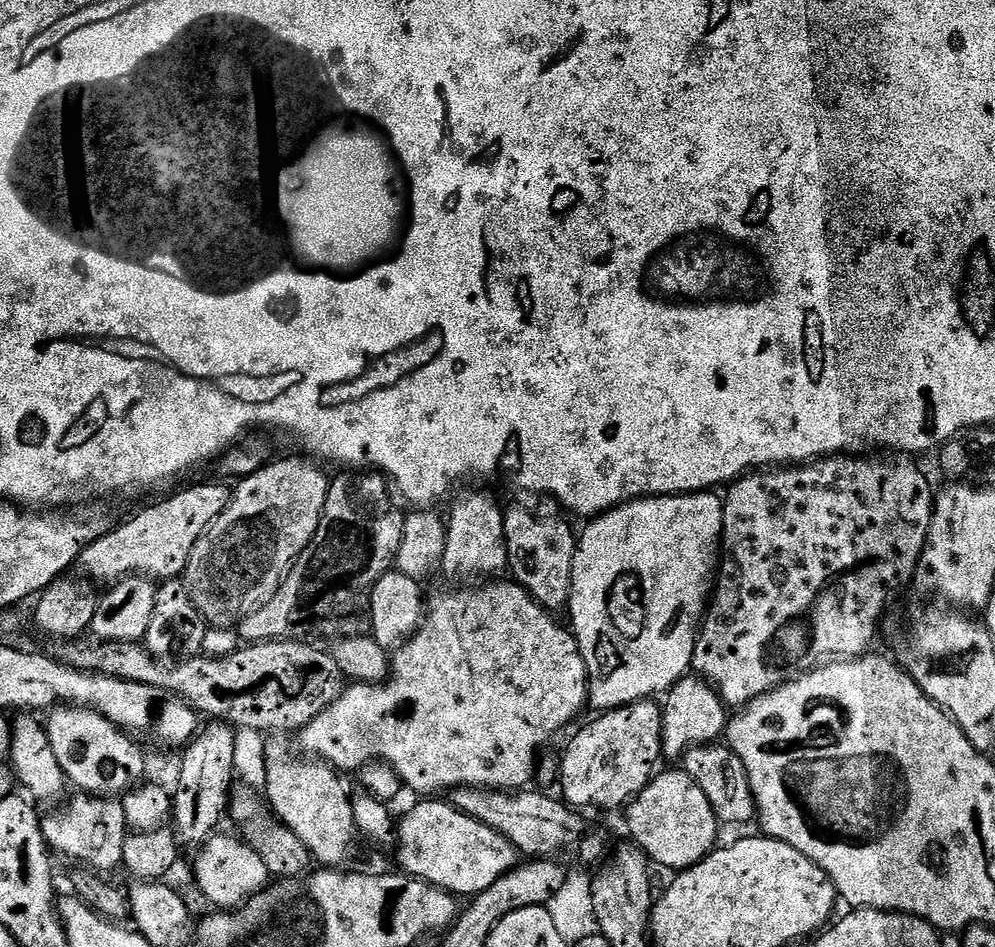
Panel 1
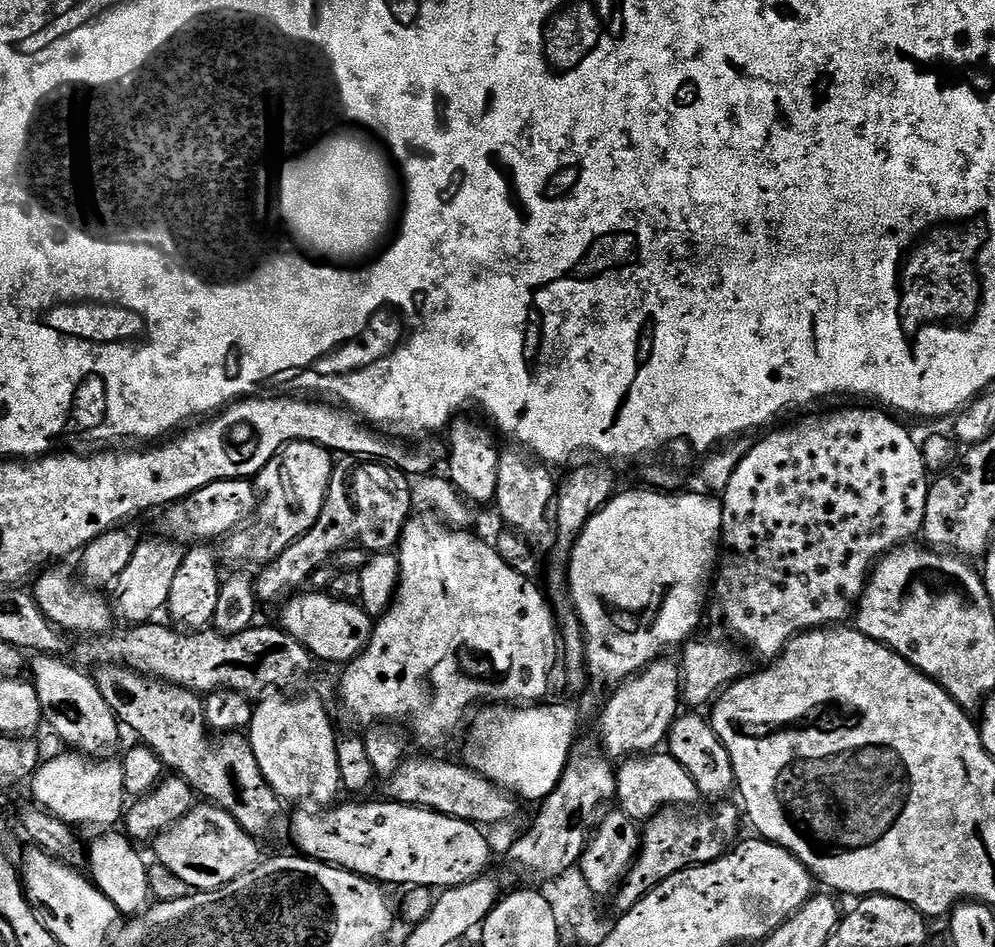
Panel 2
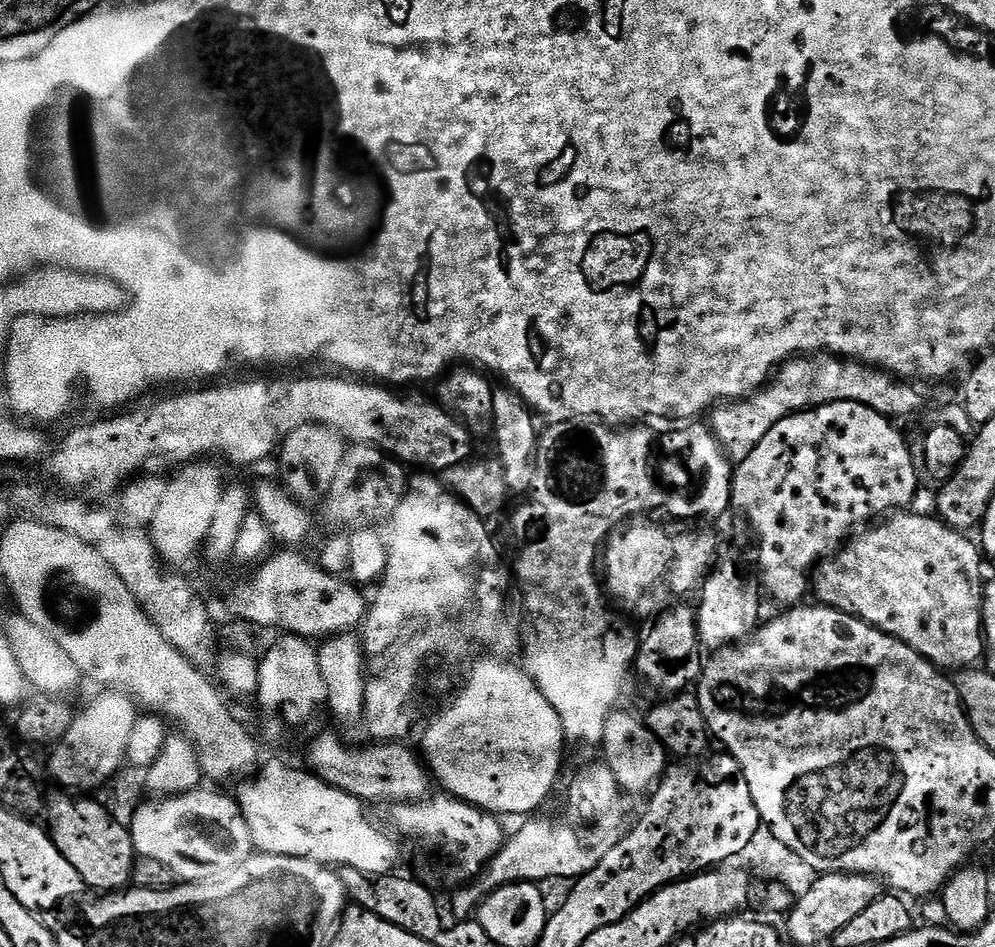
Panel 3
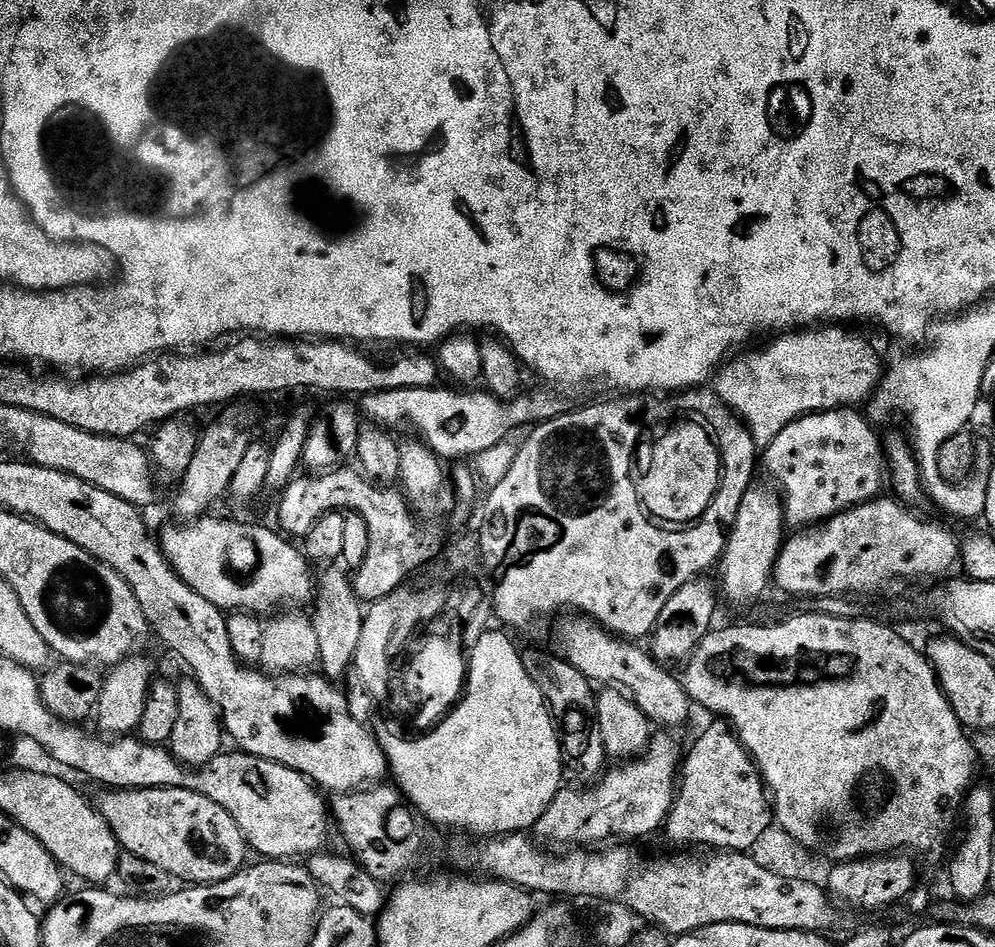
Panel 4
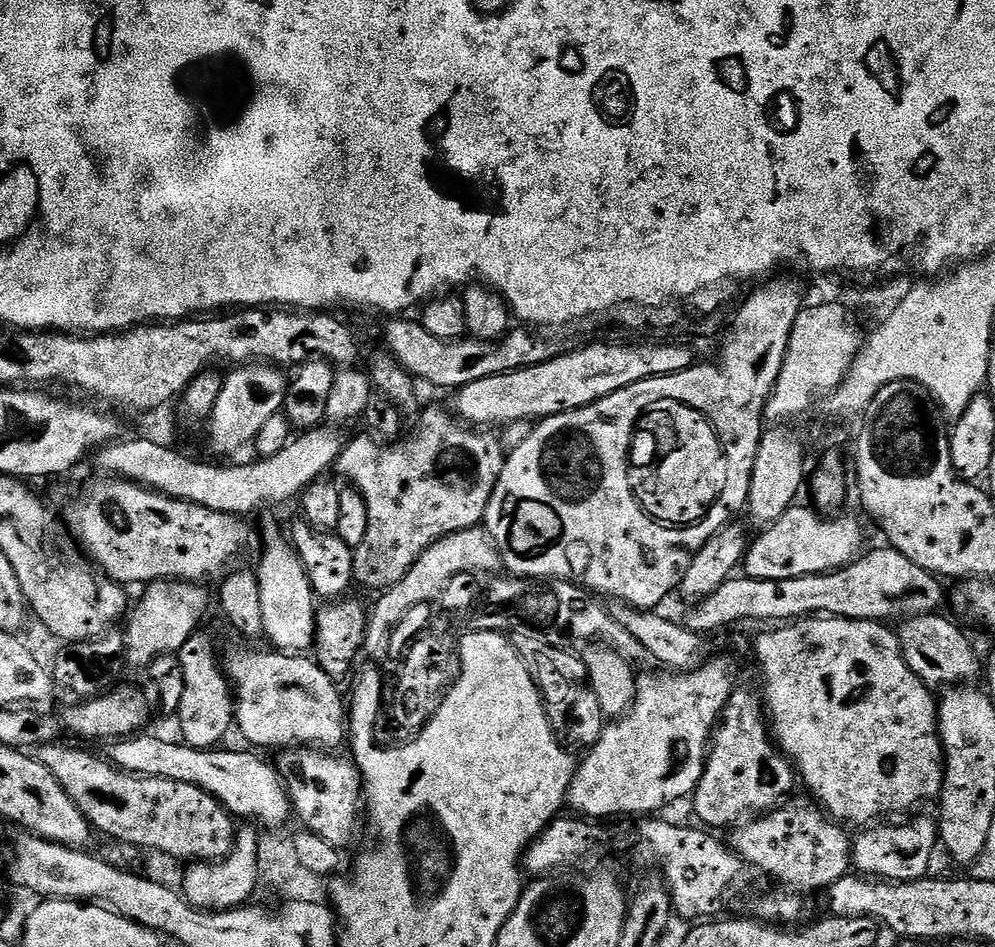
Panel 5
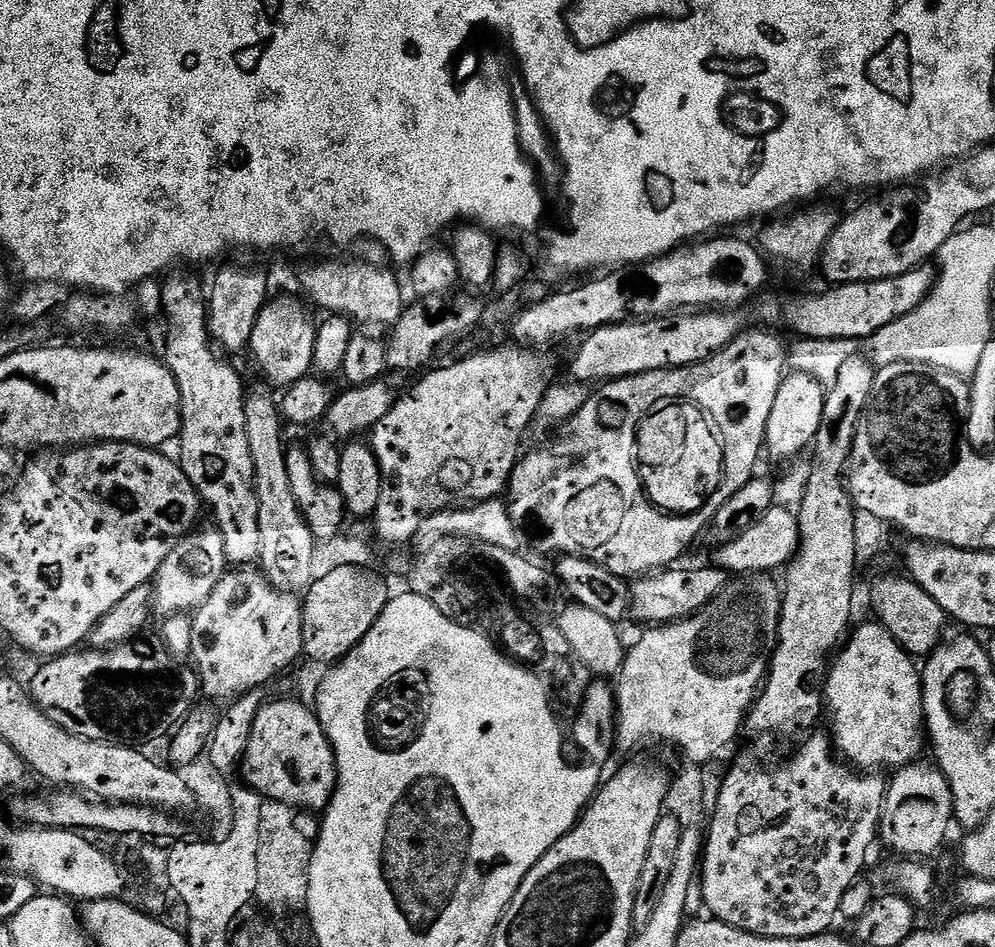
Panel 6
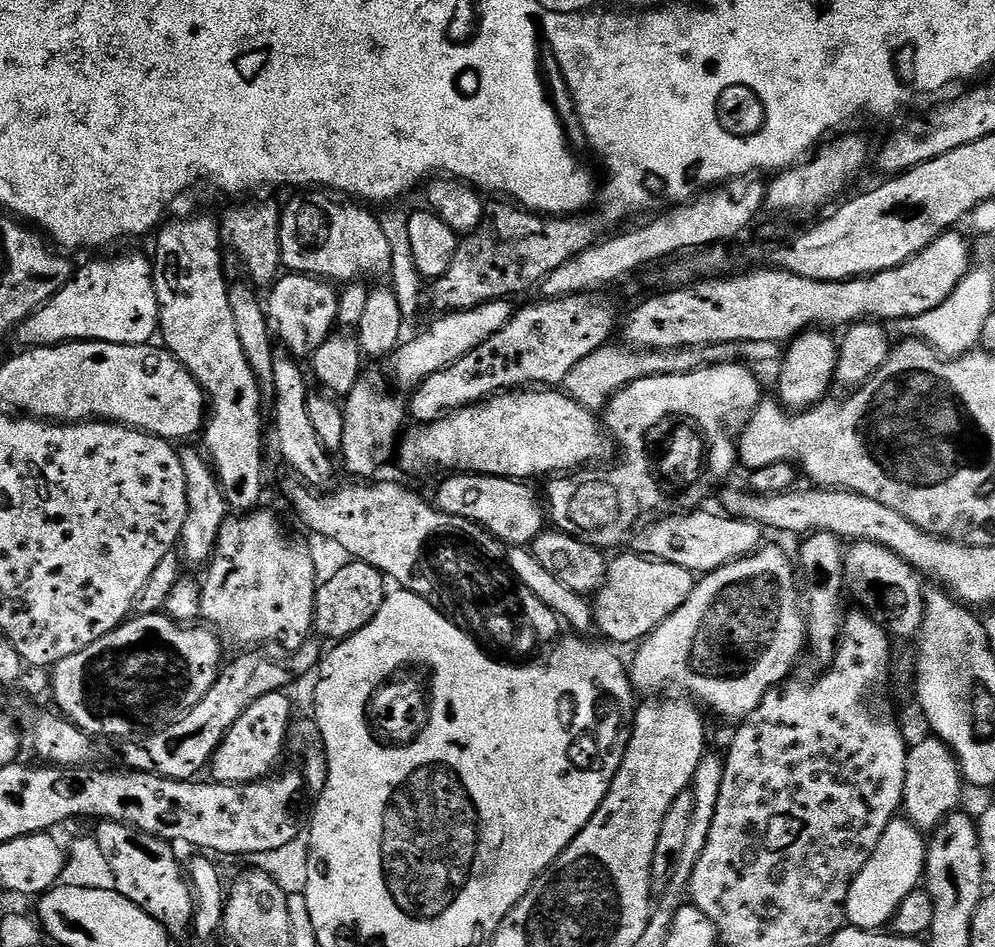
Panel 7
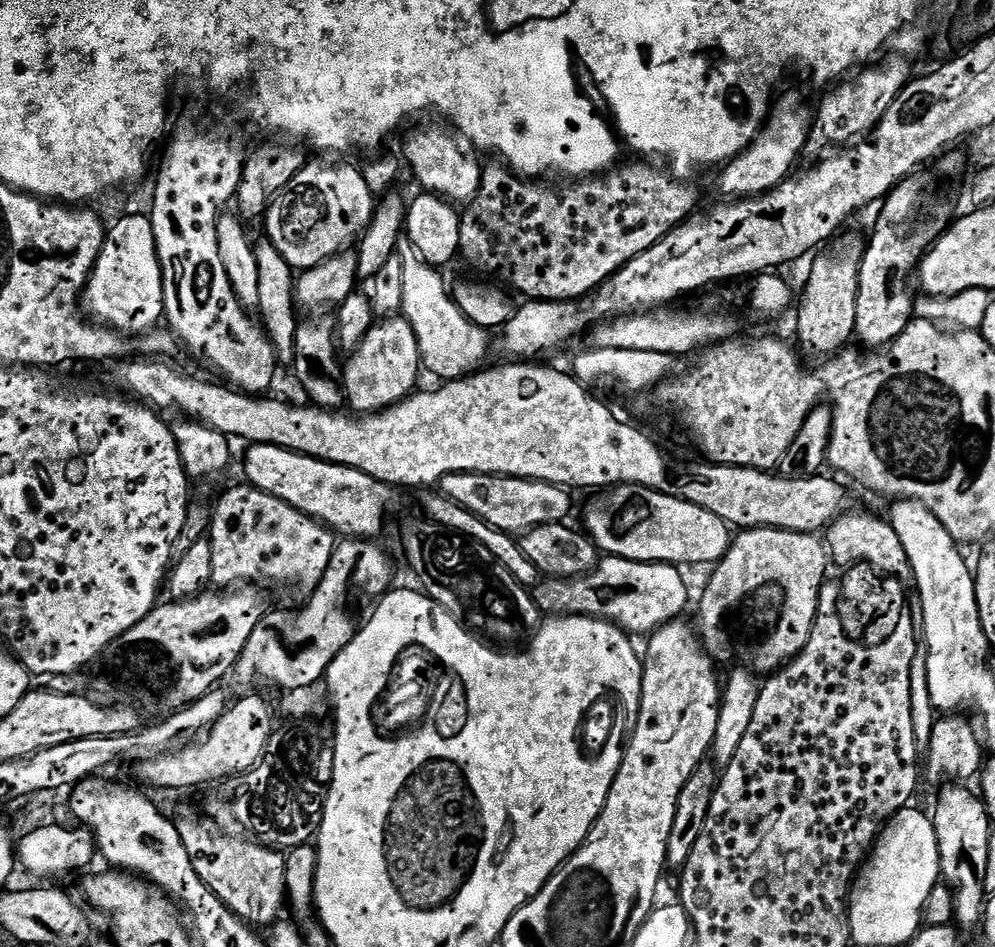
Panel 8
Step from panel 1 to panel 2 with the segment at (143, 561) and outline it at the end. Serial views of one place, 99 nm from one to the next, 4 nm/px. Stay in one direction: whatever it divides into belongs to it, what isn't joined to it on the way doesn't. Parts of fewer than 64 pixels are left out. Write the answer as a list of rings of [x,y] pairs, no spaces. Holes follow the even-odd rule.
[[[252,480],[214,482],[210,486],[202,486],[202,490],[193,496],[188,496],[167,509],[168,532],[173,536],[171,539],[180,546],[212,542],[208,540],[216,540],[227,532],[235,533],[241,526],[247,525],[256,515],[257,503],[258,497]]]

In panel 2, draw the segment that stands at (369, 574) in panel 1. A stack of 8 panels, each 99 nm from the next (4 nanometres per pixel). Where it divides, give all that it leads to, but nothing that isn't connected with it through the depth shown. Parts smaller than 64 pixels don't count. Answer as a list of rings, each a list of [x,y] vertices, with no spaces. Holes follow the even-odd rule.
[[[356,462],[353,468],[333,467],[332,481],[326,494],[326,502],[322,506],[322,514],[318,522],[301,540],[295,540],[278,559],[271,561],[268,568],[255,581],[256,595],[261,601],[283,601],[289,594],[303,589],[311,576],[319,572],[352,572],[364,567],[374,556],[382,552],[392,552],[400,543],[400,535],[413,515],[412,484],[409,477],[399,470],[389,470],[384,466],[369,466],[364,462]]]

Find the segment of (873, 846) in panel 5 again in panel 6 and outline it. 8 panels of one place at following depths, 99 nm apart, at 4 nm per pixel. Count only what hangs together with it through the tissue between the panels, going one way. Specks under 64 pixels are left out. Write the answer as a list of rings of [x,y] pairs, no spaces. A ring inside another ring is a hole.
[[[917,762],[907,764],[904,768],[895,769],[888,785],[888,793],[884,795],[884,813],[880,819],[879,843],[885,844],[892,852],[897,852],[900,858],[928,858],[944,844],[948,831],[954,828],[954,798],[950,782],[936,767],[935,763]]]

